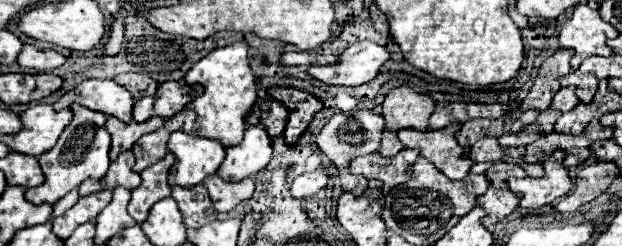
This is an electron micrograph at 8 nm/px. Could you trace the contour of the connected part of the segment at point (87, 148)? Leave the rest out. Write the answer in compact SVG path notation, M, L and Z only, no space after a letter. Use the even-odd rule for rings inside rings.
M80 104L72 106L74 118L58 138L56 146L48 152L44 152L38 162L44 172L44 184L36 188L28 188L24 192L26 200L32 204L56 204L62 196L66 196L70 190L78 188L88 178L104 178L110 166L108 150L110 150L110 134L104 128L106 114L94 112L88 108L82 108Z

